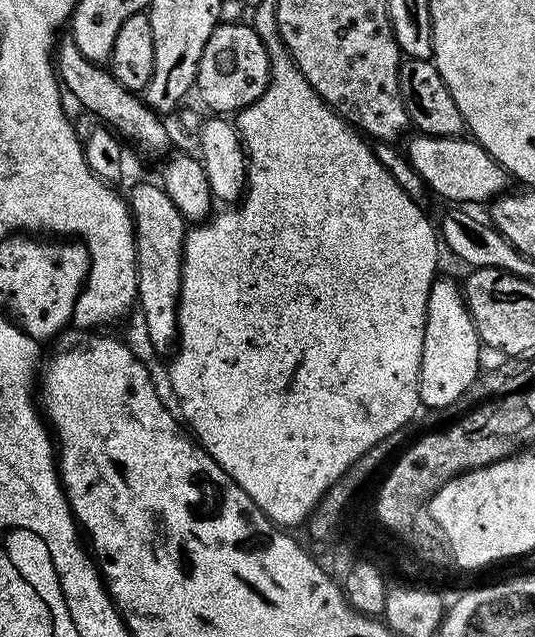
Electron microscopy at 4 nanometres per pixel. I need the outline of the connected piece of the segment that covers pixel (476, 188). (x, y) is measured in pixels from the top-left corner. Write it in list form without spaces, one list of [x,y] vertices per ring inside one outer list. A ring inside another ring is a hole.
[[[413,135],[406,157],[427,189],[452,202],[490,202],[507,191],[510,175],[472,138]]]

